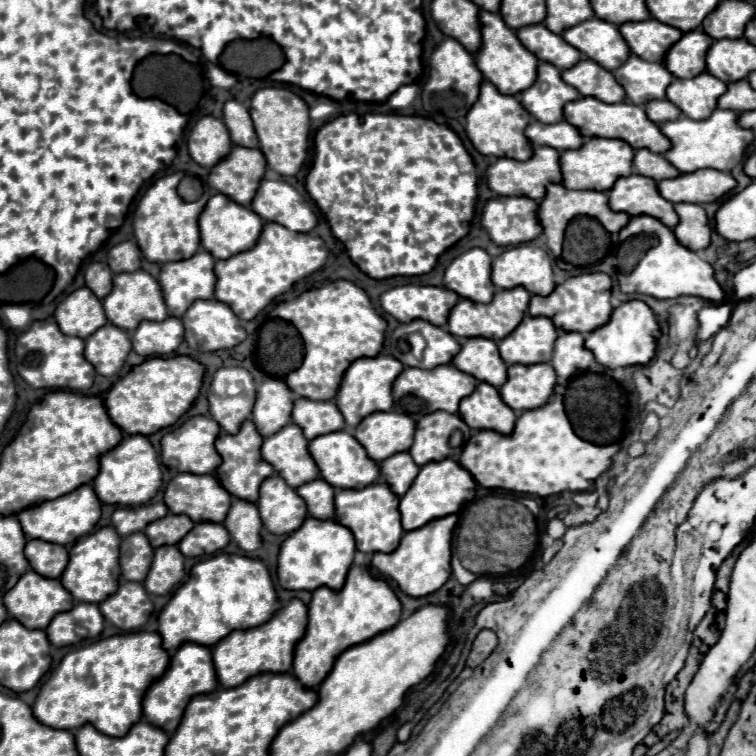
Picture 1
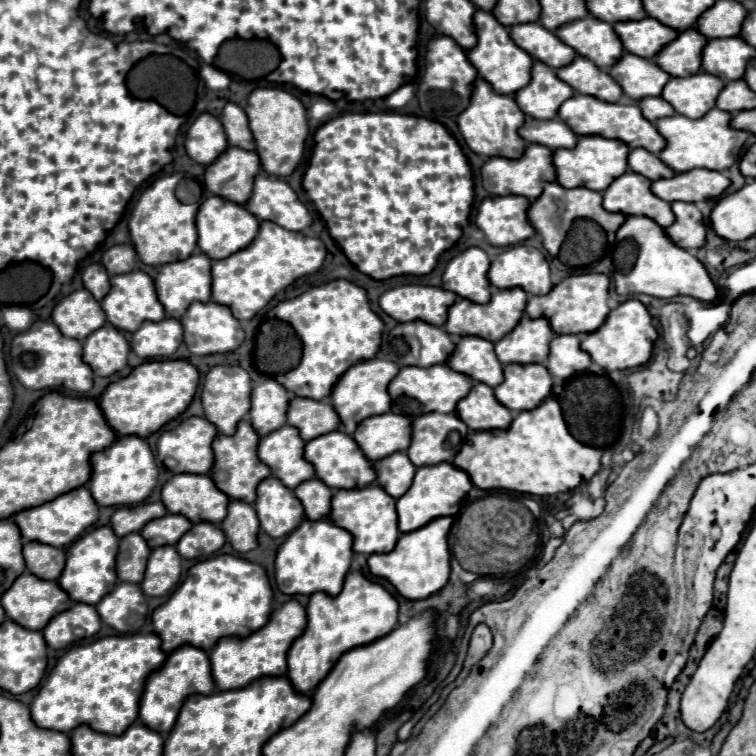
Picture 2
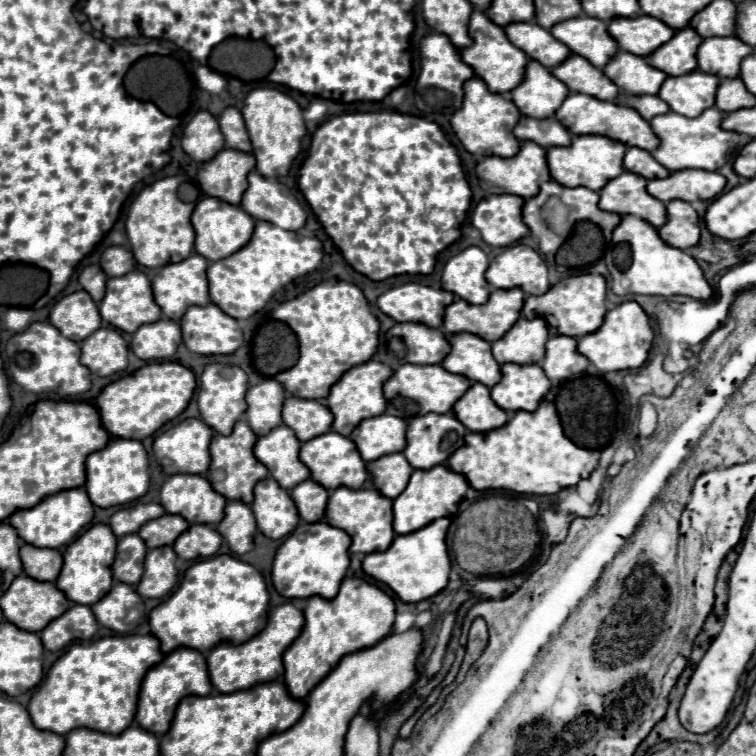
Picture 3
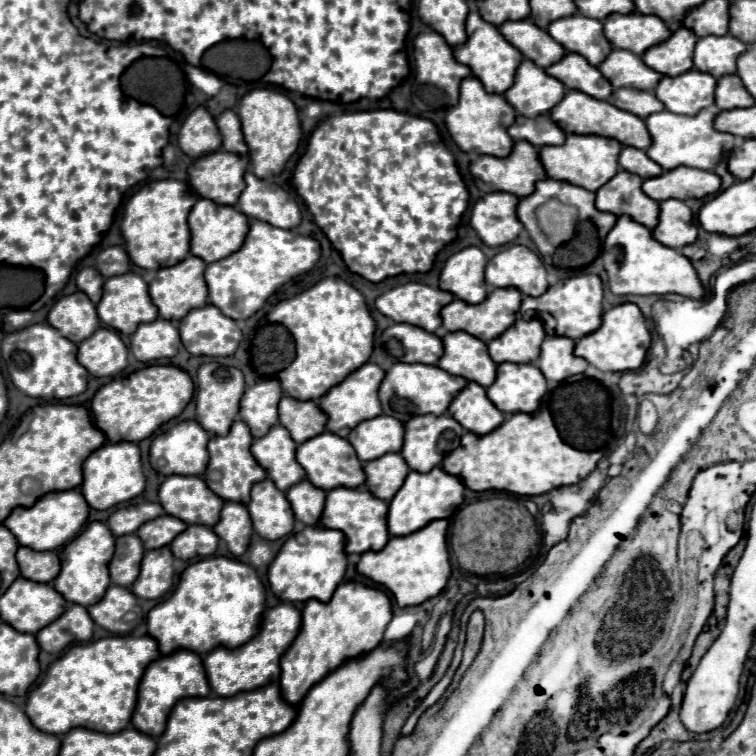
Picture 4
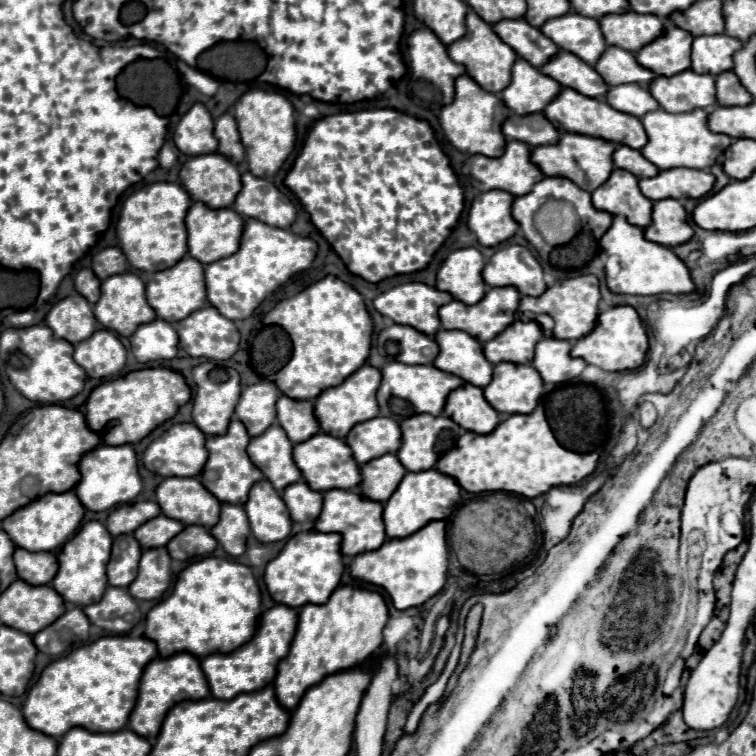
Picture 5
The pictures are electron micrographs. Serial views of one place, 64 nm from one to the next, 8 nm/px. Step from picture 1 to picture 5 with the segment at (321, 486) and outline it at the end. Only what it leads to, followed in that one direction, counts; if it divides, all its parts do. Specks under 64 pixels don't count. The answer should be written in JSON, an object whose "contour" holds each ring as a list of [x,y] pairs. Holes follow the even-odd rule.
{"contour":[[[298,480],[282,492],[282,498],[294,522],[306,522],[306,520],[312,522],[320,516],[324,494],[312,490],[304,480]]]}

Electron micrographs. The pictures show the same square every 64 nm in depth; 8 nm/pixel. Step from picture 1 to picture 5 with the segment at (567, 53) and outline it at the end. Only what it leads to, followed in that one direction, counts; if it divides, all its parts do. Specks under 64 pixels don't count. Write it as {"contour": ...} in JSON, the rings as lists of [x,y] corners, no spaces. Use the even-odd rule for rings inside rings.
{"contour":[[[500,20],[494,24],[496,34],[516,50],[518,56],[528,60],[532,66],[542,68],[560,50],[540,28],[532,28],[526,20]]]}

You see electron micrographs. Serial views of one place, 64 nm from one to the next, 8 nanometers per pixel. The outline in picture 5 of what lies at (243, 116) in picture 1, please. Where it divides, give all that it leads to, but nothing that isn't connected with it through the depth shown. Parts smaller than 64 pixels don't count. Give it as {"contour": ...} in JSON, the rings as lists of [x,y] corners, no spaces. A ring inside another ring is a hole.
{"contour":[[[222,114],[216,120],[216,128],[214,128],[214,136],[218,138],[220,146],[218,152],[228,156],[234,162],[242,162],[244,160],[244,146],[240,144],[240,134],[236,128],[236,118],[232,114]]]}

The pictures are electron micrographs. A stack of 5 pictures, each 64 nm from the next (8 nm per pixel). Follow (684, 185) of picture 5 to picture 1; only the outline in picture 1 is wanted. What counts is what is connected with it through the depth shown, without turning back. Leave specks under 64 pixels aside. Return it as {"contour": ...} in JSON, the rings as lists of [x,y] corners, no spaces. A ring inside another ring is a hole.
{"contour":[[[714,168],[696,170],[690,174],[680,174],[678,178],[662,180],[658,182],[660,194],[678,204],[678,202],[716,202],[724,194],[728,194],[732,188],[736,188],[736,180],[728,172],[720,172]]]}

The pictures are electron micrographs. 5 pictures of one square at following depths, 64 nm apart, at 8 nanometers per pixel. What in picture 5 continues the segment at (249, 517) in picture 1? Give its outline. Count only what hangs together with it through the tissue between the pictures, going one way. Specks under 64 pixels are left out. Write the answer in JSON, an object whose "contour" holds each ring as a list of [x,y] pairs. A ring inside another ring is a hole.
{"contour":[[[222,504],[220,520],[210,532],[230,556],[244,554],[246,538],[250,534],[250,524],[244,508],[240,504]]]}

